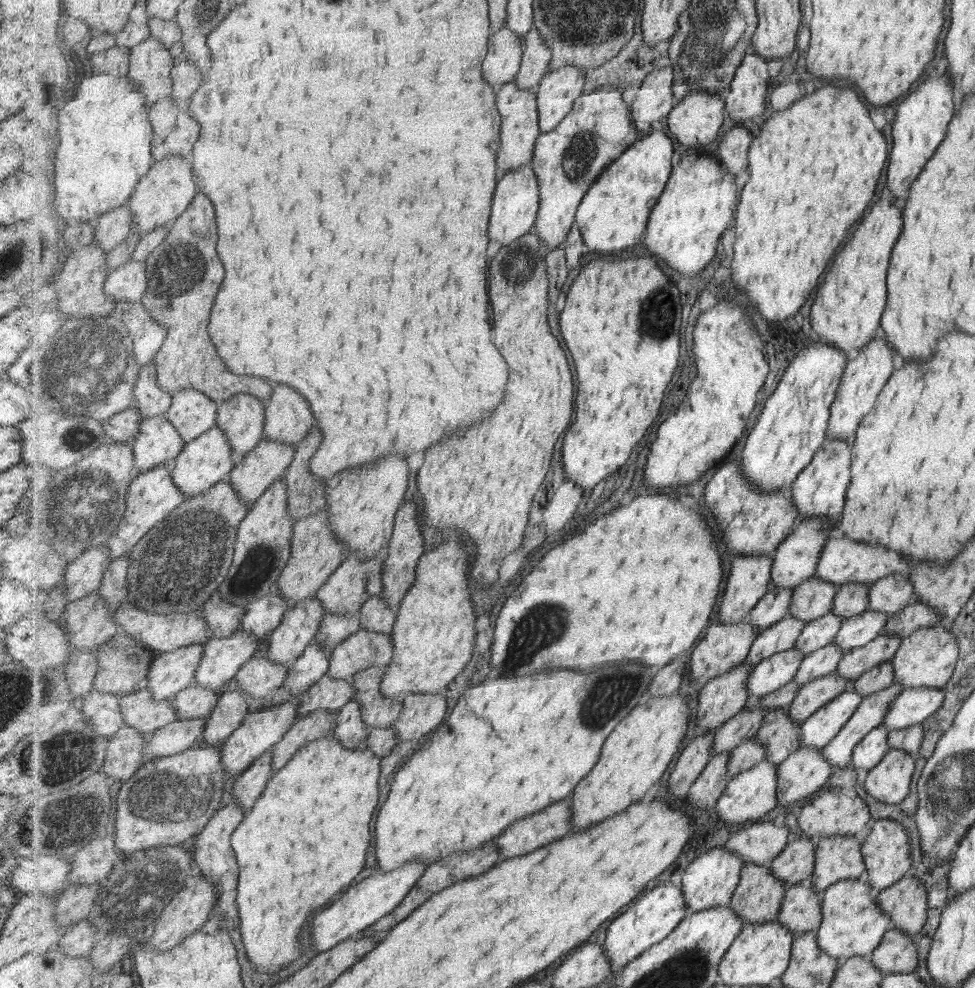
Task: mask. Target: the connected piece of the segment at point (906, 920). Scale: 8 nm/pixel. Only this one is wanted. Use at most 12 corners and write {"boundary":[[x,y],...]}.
{"boundary":[[904,877],[876,894],[890,928],[917,935],[927,889]]}

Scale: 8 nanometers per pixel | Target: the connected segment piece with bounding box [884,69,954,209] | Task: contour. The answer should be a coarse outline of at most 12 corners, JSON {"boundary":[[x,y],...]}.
{"boundary":[[946,70],[923,80],[893,118],[886,187],[903,208],[910,184],[954,118]]}

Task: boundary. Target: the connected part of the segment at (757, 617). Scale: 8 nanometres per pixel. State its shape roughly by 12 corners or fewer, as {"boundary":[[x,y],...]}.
{"boundary":[[773,585],[750,612],[760,631],[789,614],[793,588]]}

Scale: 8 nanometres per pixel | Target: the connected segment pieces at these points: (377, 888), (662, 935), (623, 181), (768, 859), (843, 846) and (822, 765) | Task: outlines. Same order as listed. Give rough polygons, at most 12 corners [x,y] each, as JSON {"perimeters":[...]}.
{"perimeters":[[[425,863],[376,870],[315,916],[311,946],[324,953],[402,904]],[[660,882],[606,927],[612,972],[689,916],[683,886]],[[656,126],[602,172],[577,211],[587,247],[641,242],[674,170]],[[758,821],[725,845],[745,865],[770,866],[789,842],[787,826]],[[857,836],[822,837],[811,877],[825,892],[865,876]],[[804,746],[778,766],[778,804],[820,794],[833,774]]]}

